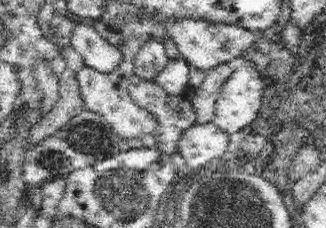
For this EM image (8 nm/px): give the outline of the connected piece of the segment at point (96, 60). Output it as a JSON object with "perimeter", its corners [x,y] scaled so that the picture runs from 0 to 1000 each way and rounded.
{"perimeter":[[[218,96],[206,184],[252,246],[261,289],[273,298],[331,311],[362,289],[362,211],[319,171],[282,101]]]}

